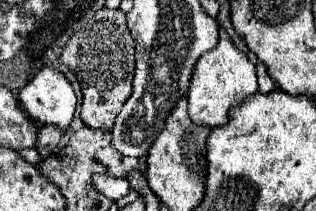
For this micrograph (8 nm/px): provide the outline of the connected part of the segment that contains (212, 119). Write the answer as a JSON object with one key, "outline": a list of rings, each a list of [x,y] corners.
{"outline":[[[219,26],[219,42],[213,50],[203,54],[197,64],[195,72],[191,76],[191,88],[189,88],[189,118],[193,122],[205,124],[209,128],[221,126],[229,122],[229,110],[237,102],[241,104],[245,98],[253,96],[257,92],[257,76],[255,76],[255,64],[247,58],[245,52],[241,52],[227,32]]]}

